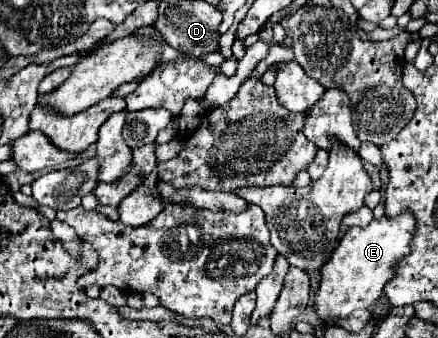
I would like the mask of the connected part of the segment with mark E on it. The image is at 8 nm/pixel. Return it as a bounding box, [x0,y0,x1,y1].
[315,211,415,321]

